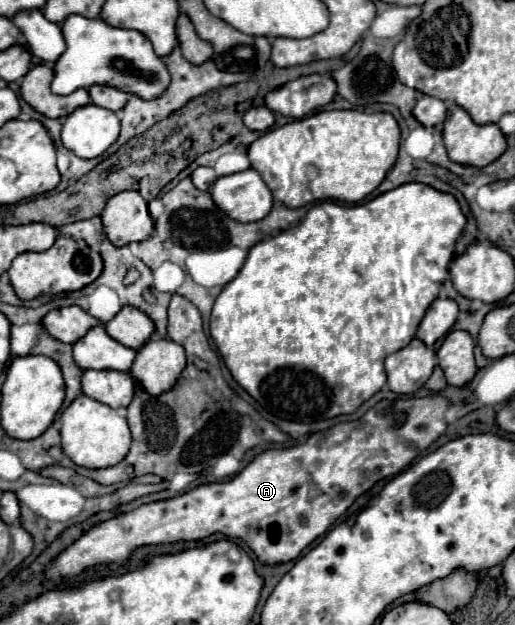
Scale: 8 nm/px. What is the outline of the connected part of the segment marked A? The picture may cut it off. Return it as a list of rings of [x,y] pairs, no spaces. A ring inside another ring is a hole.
[[[439,394],[425,398],[399,398],[393,402],[381,400],[373,408],[369,408],[363,418],[355,422],[341,422],[327,432],[313,434],[305,444],[285,450],[267,450],[259,454],[233,480],[221,484],[203,484],[177,498],[145,504],[133,512],[115,516],[95,526],[53,560],[53,564],[47,568],[47,578],[59,582],[67,576],[77,576],[85,568],[101,568],[109,562],[123,562],[133,548],[143,544],[171,544],[181,538],[203,540],[215,532],[221,532],[229,538],[241,538],[261,562],[277,564],[295,560],[315,538],[327,532],[331,524],[347,512],[347,508],[355,502],[357,496],[367,492],[375,482],[405,470],[421,450],[429,448],[439,436],[443,436],[447,430],[445,412],[449,408],[451,402]]]

